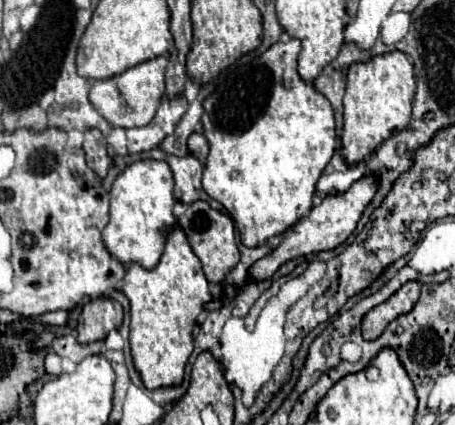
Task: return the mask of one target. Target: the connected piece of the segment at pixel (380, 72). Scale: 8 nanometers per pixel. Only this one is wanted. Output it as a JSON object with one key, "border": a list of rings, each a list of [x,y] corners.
{"border":[[[399,50],[375,56],[369,62],[353,64],[347,72],[345,90],[345,126],[343,126],[343,156],[349,166],[365,160],[373,150],[385,142],[393,132],[403,130],[411,118],[411,104],[415,96],[415,74],[407,56]]]}

